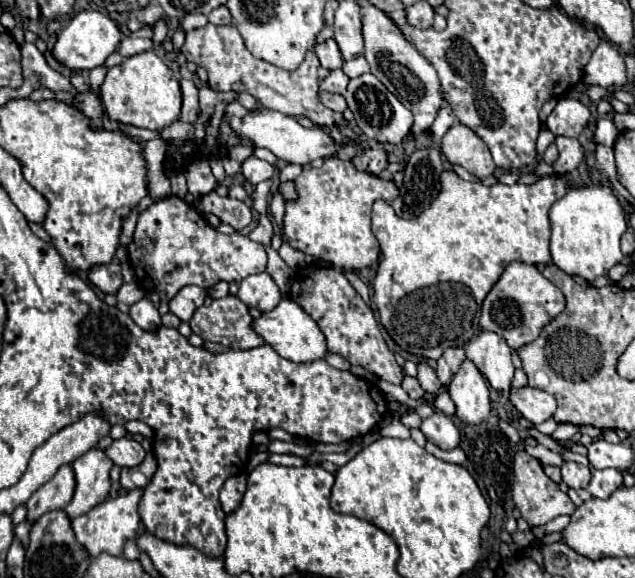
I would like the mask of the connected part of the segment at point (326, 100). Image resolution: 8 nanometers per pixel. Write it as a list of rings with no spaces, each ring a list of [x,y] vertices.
[[[322,94],[322,104],[334,112],[344,112],[346,110],[346,100],[340,94]]]

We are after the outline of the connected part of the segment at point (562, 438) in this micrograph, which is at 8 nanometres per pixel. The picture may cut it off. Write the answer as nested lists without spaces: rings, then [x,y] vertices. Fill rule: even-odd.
[[[560,424],[560,426],[554,430],[552,438],[554,438],[556,442],[566,442],[566,440],[570,440],[576,432],[578,432],[576,426],[572,426],[572,424]]]

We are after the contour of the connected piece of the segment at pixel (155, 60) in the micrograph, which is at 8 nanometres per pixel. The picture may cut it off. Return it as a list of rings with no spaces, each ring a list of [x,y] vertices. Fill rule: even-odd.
[[[154,50],[130,56],[126,58],[126,62],[110,68],[106,72],[100,90],[104,108],[112,120],[126,122],[136,128],[160,130],[180,118],[180,108],[182,108],[180,82],[174,78],[174,72]]]

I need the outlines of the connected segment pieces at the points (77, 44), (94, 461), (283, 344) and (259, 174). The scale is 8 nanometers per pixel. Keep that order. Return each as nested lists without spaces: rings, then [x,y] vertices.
[[[82,10],[58,34],[58,40],[56,40],[52,54],[58,62],[68,66],[70,70],[92,70],[96,66],[102,66],[104,60],[112,52],[116,52],[120,40],[122,40],[122,28],[116,20],[112,20],[108,14],[98,12],[98,10]]]
[[[92,448],[84,456],[72,462],[76,474],[76,492],[72,502],[64,508],[68,518],[76,518],[76,514],[86,514],[92,506],[106,500],[110,490],[110,468],[112,460],[104,450]]]
[[[284,298],[274,310],[264,312],[258,320],[254,320],[254,330],[264,338],[266,344],[270,344],[282,358],[290,362],[308,364],[328,356],[328,346],[322,330],[296,302],[292,302],[292,298]]]
[[[250,156],[250,158],[242,164],[242,174],[244,174],[244,178],[246,178],[250,184],[258,184],[258,182],[262,182],[262,180],[272,178],[274,168],[272,168],[272,164]]]

